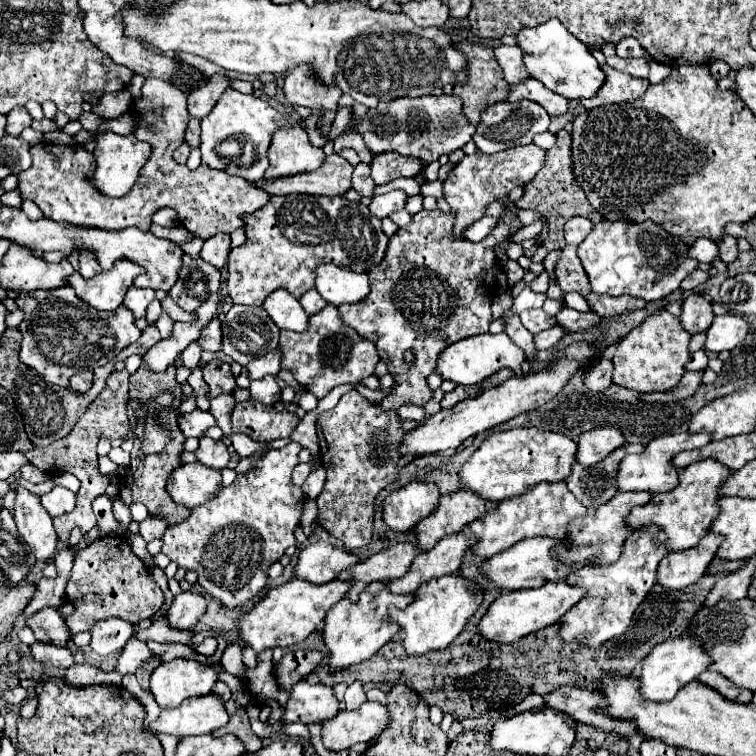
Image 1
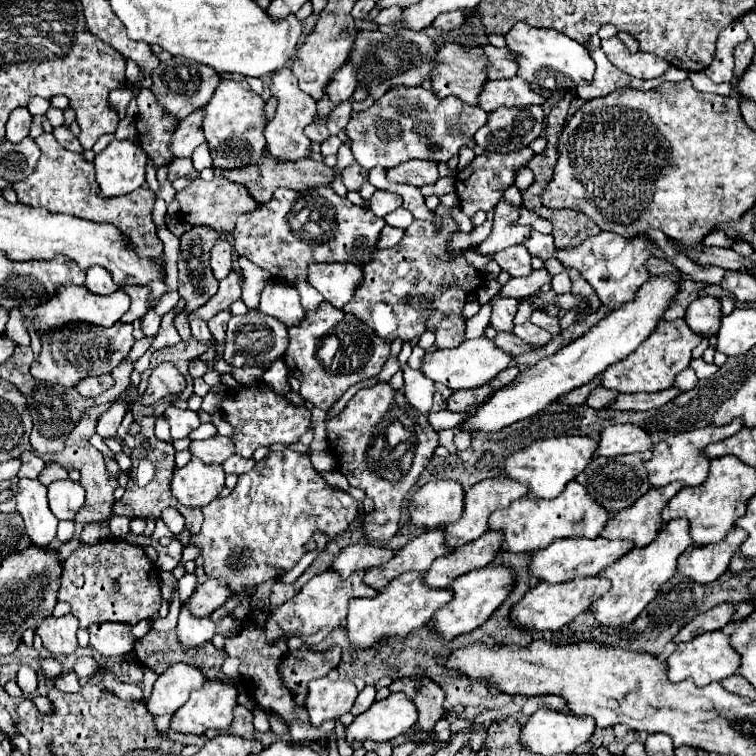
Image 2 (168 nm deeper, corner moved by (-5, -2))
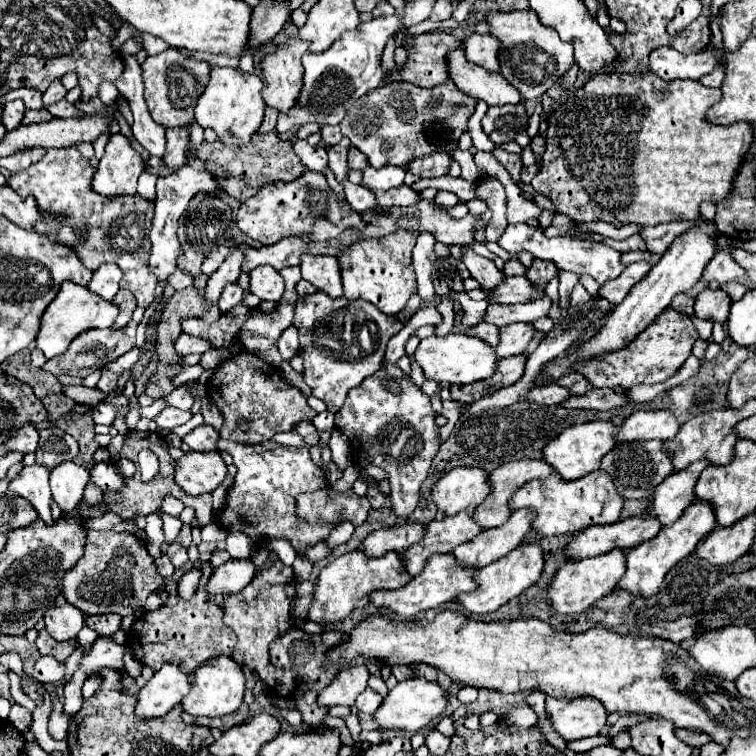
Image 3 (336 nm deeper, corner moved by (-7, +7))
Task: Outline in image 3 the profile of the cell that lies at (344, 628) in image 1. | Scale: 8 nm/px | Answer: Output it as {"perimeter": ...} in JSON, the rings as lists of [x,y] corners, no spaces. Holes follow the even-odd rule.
{"perimeter":[[[447,553],[447,555],[431,557],[431,561],[427,561],[423,573],[413,577],[405,587],[395,589],[395,591],[375,591],[375,593],[371,593],[369,599],[377,607],[387,607],[387,609],[395,611],[397,615],[403,615],[403,619],[413,619],[417,613],[435,609],[435,607],[439,607],[443,603],[449,603],[459,593],[473,591],[475,587],[477,587],[477,583],[475,583],[475,569],[467,569],[467,567],[459,565],[455,555]]]}

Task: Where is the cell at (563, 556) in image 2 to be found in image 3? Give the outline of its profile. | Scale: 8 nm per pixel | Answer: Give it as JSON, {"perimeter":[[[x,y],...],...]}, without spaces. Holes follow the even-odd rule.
{"perimeter":[[[643,513],[641,517],[627,517],[623,521],[611,525],[597,525],[581,531],[575,541],[567,547],[567,555],[571,559],[587,559],[597,557],[613,549],[631,549],[643,541],[653,539],[663,525],[657,517]]]}

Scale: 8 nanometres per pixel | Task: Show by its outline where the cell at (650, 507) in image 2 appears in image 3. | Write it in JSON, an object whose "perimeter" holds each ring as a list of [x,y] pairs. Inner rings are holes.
{"perimeter":[[[695,461],[683,471],[675,471],[659,489],[655,489],[653,501],[647,513],[655,515],[663,525],[675,523],[683,511],[695,501],[695,483],[709,461]]]}

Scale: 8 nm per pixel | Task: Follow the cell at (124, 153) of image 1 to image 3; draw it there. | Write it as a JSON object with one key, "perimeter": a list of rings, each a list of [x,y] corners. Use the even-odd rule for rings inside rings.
{"perimeter":[[[117,133],[107,143],[105,155],[97,165],[91,187],[95,193],[107,197],[135,195],[137,177],[143,173],[143,169],[145,165],[141,155],[121,133]]]}

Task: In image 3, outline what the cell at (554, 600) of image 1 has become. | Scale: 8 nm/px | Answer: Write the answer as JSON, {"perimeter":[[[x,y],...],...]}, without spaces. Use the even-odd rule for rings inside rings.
{"perimeter":[[[615,549],[611,553],[599,555],[599,557],[589,557],[589,559],[581,559],[581,561],[567,561],[553,577],[551,585],[549,585],[549,599],[553,609],[557,609],[563,615],[569,613],[583,613],[587,607],[591,607],[595,601],[603,599],[605,595],[609,595],[619,579],[625,573],[625,549]]]}

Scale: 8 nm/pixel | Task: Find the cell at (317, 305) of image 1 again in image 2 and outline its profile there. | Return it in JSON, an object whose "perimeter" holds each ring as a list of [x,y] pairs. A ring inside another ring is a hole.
{"perimeter":[[[303,282],[297,290],[299,290],[299,296],[301,296],[301,306],[305,310],[313,310],[323,302],[323,296],[309,282]]]}

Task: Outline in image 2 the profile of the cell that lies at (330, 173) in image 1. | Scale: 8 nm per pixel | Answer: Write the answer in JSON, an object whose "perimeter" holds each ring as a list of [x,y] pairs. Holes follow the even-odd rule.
{"perimeter":[[[265,152],[265,162],[261,162],[261,166],[245,166],[241,170],[229,170],[223,174],[229,180],[247,186],[249,194],[259,204],[265,204],[265,202],[269,202],[273,192],[281,186],[291,188],[295,192],[305,192],[305,190],[311,190],[315,186],[331,186],[333,178],[335,178],[335,168],[329,168],[323,160],[315,160],[315,158],[305,158],[301,162],[281,162],[281,166],[277,166],[277,162],[273,162],[273,158],[269,158],[269,154]]]}

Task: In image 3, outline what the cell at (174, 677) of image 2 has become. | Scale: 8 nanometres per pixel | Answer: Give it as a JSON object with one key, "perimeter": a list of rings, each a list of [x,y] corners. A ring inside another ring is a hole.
{"perimeter":[[[163,665],[139,691],[135,717],[155,719],[167,715],[191,691],[189,675],[183,675],[179,665]]]}

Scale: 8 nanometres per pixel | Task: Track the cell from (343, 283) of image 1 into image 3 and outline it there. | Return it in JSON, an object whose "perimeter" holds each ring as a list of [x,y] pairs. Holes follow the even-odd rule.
{"perimeter":[[[303,255],[299,267],[301,267],[303,279],[309,281],[311,285],[315,285],[319,291],[327,293],[329,297],[343,295],[343,283],[341,283],[337,257]]]}

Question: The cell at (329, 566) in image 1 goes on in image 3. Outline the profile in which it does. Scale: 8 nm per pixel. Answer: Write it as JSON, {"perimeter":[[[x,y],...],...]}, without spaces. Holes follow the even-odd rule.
{"perimeter":[[[401,523],[401,525],[385,527],[385,529],[373,531],[363,541],[363,553],[367,553],[367,557],[381,557],[387,551],[401,553],[403,549],[423,539],[423,533],[425,533],[425,525],[421,523]]]}

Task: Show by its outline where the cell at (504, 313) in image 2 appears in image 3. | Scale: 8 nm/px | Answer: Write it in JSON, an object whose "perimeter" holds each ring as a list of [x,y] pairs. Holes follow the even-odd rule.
{"perimeter":[[[461,245],[461,253],[463,253],[463,263],[465,263],[465,267],[469,269],[471,277],[477,279],[477,281],[483,285],[485,291],[491,289],[491,287],[495,287],[499,281],[503,281],[503,273],[495,267],[493,261],[485,259],[485,257],[479,257],[479,255],[477,255],[471,247],[467,247],[467,245]]]}

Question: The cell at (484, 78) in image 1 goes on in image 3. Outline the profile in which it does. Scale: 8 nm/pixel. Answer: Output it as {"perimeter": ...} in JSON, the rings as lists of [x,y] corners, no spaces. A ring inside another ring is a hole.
{"perimeter":[[[443,31],[421,33],[409,37],[407,59],[403,65],[395,65],[387,75],[393,81],[409,81],[421,87],[435,87],[447,81],[447,53],[455,45],[461,45],[457,37]]]}

